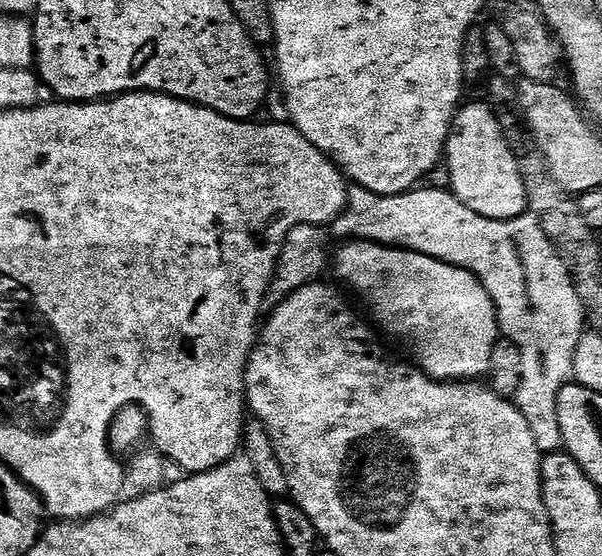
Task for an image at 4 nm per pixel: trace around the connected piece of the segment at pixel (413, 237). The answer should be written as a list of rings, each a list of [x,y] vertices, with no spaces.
[[[355,187],[348,192],[347,205],[343,208],[343,214],[334,221],[334,229],[337,236],[343,237],[339,239],[375,241],[397,249],[411,249],[472,273],[493,299],[499,313],[502,336],[521,351],[521,387],[515,392],[513,400],[525,419],[529,419],[529,431],[533,431],[533,439],[537,439],[540,454],[558,453],[563,449],[555,404],[559,392],[572,380],[573,351],[577,351],[577,343],[585,332],[585,318],[581,299],[577,299],[577,291],[565,263],[559,258],[559,252],[551,245],[537,218],[524,215],[508,221],[485,219],[485,215],[469,211],[469,207],[458,201],[454,193],[430,187],[416,187],[388,197]]]

